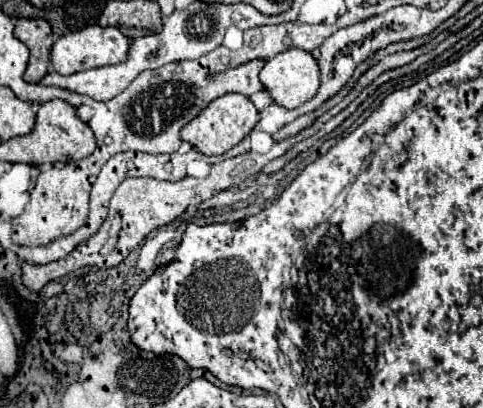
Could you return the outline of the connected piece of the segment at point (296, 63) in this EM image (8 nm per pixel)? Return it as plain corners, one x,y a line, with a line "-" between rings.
288,48
282,54
276,54
272,60
268,60
260,72
260,82
270,92
272,100
284,108
298,108
304,102
308,102
312,96
316,96
320,86
320,68
316,58
300,48

